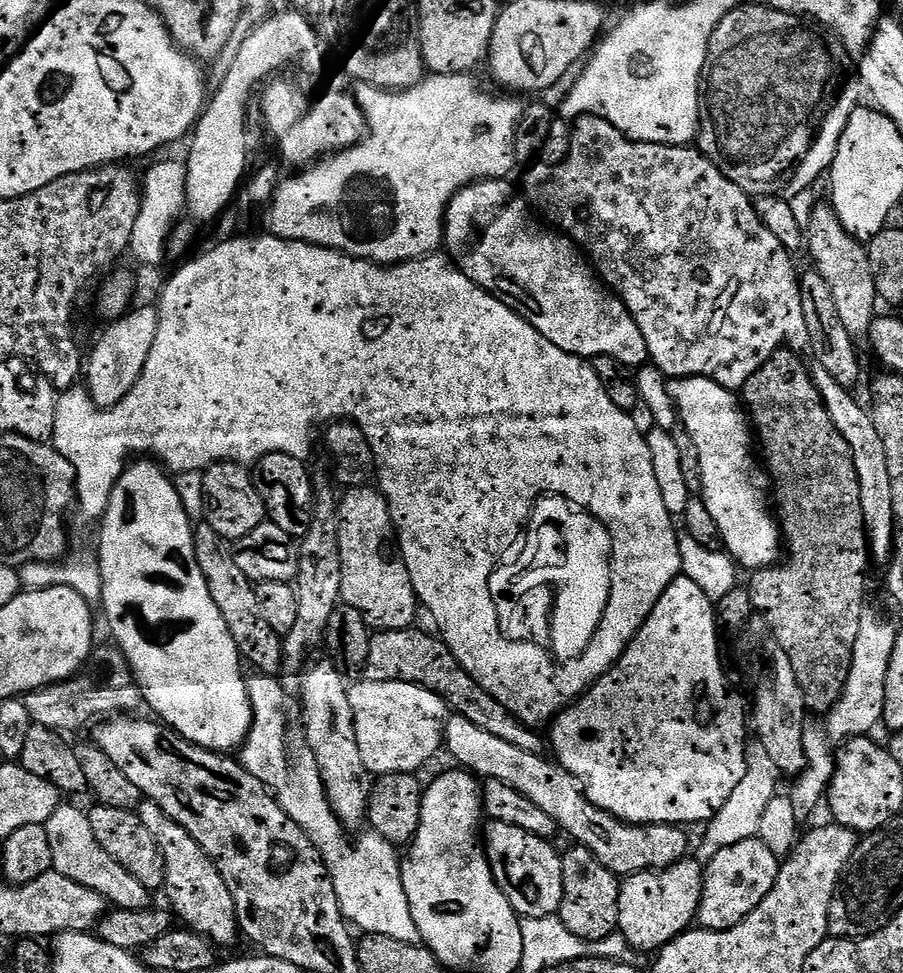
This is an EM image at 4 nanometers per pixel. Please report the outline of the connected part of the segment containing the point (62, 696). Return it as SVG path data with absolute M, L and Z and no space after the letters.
M119 646L111 647L93 647L88 663L68 680L24 693L22 699L33 724L69 734L79 728L87 729L105 718L135 713L135 708L142 704L140 686L136 683L130 662L124 657L124 651Z

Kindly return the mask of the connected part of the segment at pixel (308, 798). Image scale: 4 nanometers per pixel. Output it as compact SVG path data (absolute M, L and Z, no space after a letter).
M252 674L247 677L248 697L252 703L252 729L248 731L248 738L244 741L238 752L238 759L244 769L276 797L278 806L286 810L286 814L310 838L310 842L324 859L330 878L334 882L334 894L338 894L338 906L343 912L345 920L353 927L358 926L359 931L370 934L383 934L388 938L395 938L400 942L411 944L421 943L418 928L414 923L413 914L410 913L410 904L406 898L406 890L402 886L402 856L398 853L397 845L386 842L376 832L368 830L356 841L352 841L349 829L340 823L339 818L328 801L324 783L316 765L311 762L305 764L292 764L292 756L288 753L288 716L284 713L284 688L279 684L276 676Z

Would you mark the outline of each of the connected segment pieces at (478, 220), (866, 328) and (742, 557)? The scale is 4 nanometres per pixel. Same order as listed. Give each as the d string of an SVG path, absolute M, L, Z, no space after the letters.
M507 179L479 181L464 188L448 204L448 215L445 217L446 252L448 248L447 255L456 267L478 287L484 288L494 298L510 306L510 310L530 321L534 330L550 338L554 346L585 358L612 356L633 370L647 365L646 338L642 338L642 330L638 330L628 307L619 296L609 291L575 240L549 230L535 215L528 216L530 205L527 199L517 189L516 193L508 183Z
M827 203L820 204L812 212L812 221L806 224L806 252L812 255L815 271L826 278L826 286L834 294L834 302L838 306L838 318L842 318L842 326L854 338L867 337L872 331L872 324L878 315L878 297L876 283L870 266L868 249L856 237L851 236L842 226L838 214Z
M705 376L673 379L668 390L679 411L679 423L690 430L694 446L698 446L698 458L702 462L704 508L716 523L723 551L741 569L773 567L782 552L782 533L770 507L770 477L757 453L756 456L752 453L754 429L737 393Z

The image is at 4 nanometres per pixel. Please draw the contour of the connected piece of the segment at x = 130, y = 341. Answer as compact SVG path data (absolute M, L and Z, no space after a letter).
M155 307L135 308L111 321L107 325L108 329L97 338L92 352L90 348L87 353L86 387L98 408L112 408L118 402L122 402L126 394L130 394L130 390L144 372L146 358L150 358L150 350L154 350L154 338L158 338L160 313Z

